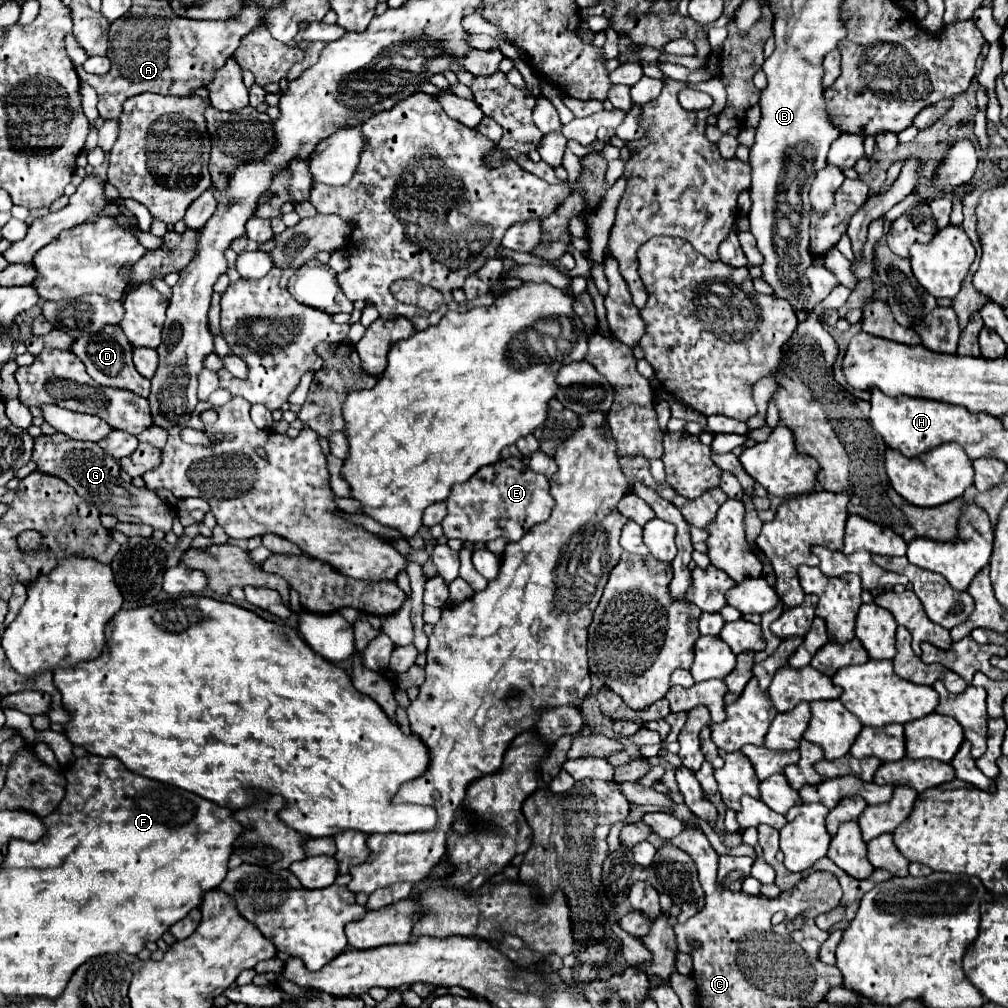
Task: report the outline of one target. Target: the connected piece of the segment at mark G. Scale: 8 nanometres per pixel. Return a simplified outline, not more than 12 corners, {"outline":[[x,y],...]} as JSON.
{"outline":[[35,440],[35,470],[59,476],[119,522],[171,530],[175,510],[125,482],[97,442]]}

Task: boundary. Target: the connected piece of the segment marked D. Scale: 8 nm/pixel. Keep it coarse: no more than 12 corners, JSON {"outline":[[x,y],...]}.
{"outline":[[119,326],[79,336],[71,352],[99,386],[143,398],[151,382],[133,366]]}

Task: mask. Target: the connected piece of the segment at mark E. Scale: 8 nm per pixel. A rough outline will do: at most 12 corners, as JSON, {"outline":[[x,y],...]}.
{"outline":[[519,458],[455,484],[447,538],[517,542],[545,522],[549,480]]}

